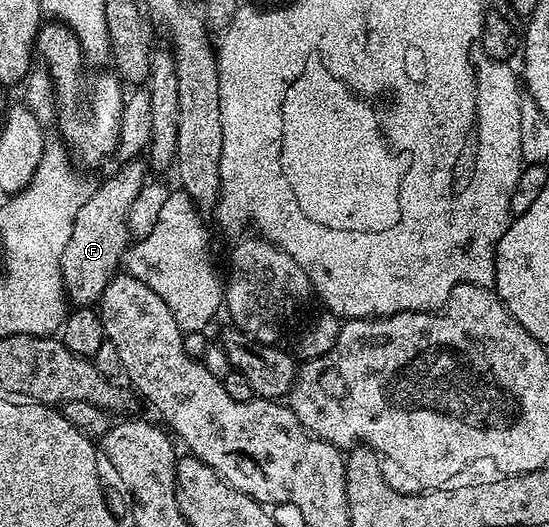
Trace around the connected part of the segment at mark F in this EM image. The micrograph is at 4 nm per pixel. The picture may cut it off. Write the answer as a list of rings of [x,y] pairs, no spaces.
[[[144,160],[126,161],[118,173],[113,173],[101,186],[90,192],[87,203],[75,215],[67,247],[61,260],[61,285],[77,307],[93,307],[98,304],[111,279],[117,276],[123,265],[123,258],[131,244],[127,227],[127,211],[131,202],[139,195],[139,187],[147,180]]]

